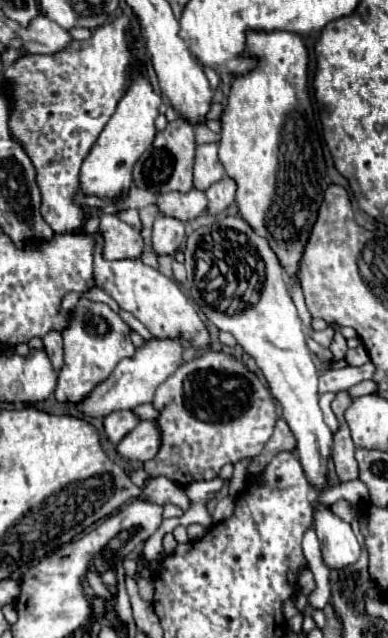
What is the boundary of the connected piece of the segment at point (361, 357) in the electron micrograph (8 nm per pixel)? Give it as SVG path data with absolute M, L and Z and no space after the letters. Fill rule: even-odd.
M361 345L357 348L348 349L346 360L348 360L350 366L362 366L362 364L366 364L370 358L368 358L368 354L366 354L365 347Z

